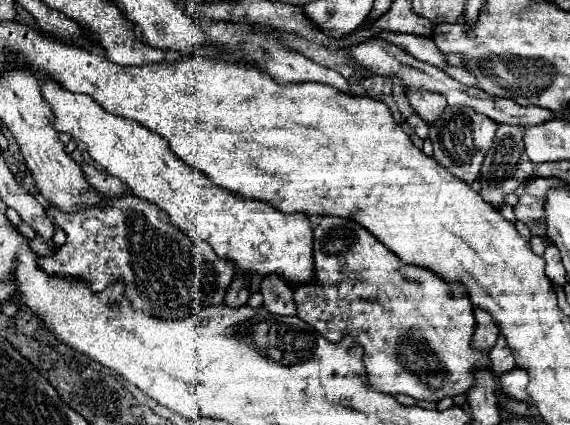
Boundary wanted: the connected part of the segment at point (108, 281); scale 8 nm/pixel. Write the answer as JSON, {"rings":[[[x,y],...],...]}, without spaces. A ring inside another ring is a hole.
{"rings":[[[126,195],[122,199],[106,199],[106,203],[106,207],[88,207],[78,213],[62,213],[52,207],[46,209],[54,225],[64,229],[68,235],[66,245],[60,247],[52,259],[48,259],[48,273],[58,271],[58,275],[82,279],[92,287],[94,293],[100,293],[106,287],[122,281],[124,297],[130,301],[132,309],[156,319],[182,319],[196,315],[204,307],[222,305],[226,289],[234,279],[230,261],[220,259],[208,243],[192,243],[192,239],[188,239],[188,235],[184,235],[180,229],[172,227],[168,223],[168,215],[152,203],[146,203],[132,195]]]}

